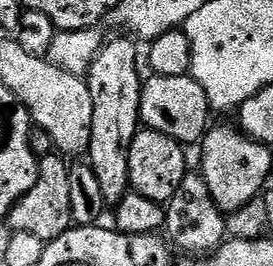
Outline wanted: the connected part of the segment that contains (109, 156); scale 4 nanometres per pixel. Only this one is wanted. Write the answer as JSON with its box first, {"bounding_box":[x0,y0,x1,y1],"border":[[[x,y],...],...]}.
{"bounding_box":[88,36,144,203],"border":[[[121,36],[115,41],[107,40],[103,44],[91,63],[88,74],[94,104],[88,164],[92,167],[96,179],[100,179],[100,191],[104,191],[104,199],[108,203],[121,201],[122,196],[130,189],[128,155],[132,151],[132,139],[136,139],[142,120],[140,99],[144,77],[143,74],[138,74],[138,49],[129,36]]]}

